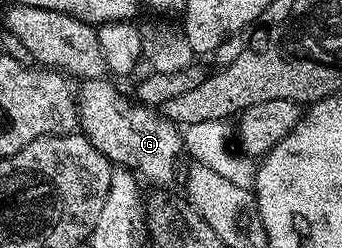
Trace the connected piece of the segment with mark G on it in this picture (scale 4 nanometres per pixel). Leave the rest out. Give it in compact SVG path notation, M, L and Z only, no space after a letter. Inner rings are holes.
M107 77L83 79L77 87L78 126L82 134L112 164L144 180L147 178L151 183L169 186L179 167L179 151L181 155L184 150L180 128L150 106L135 105L131 108L126 97L110 81Z

